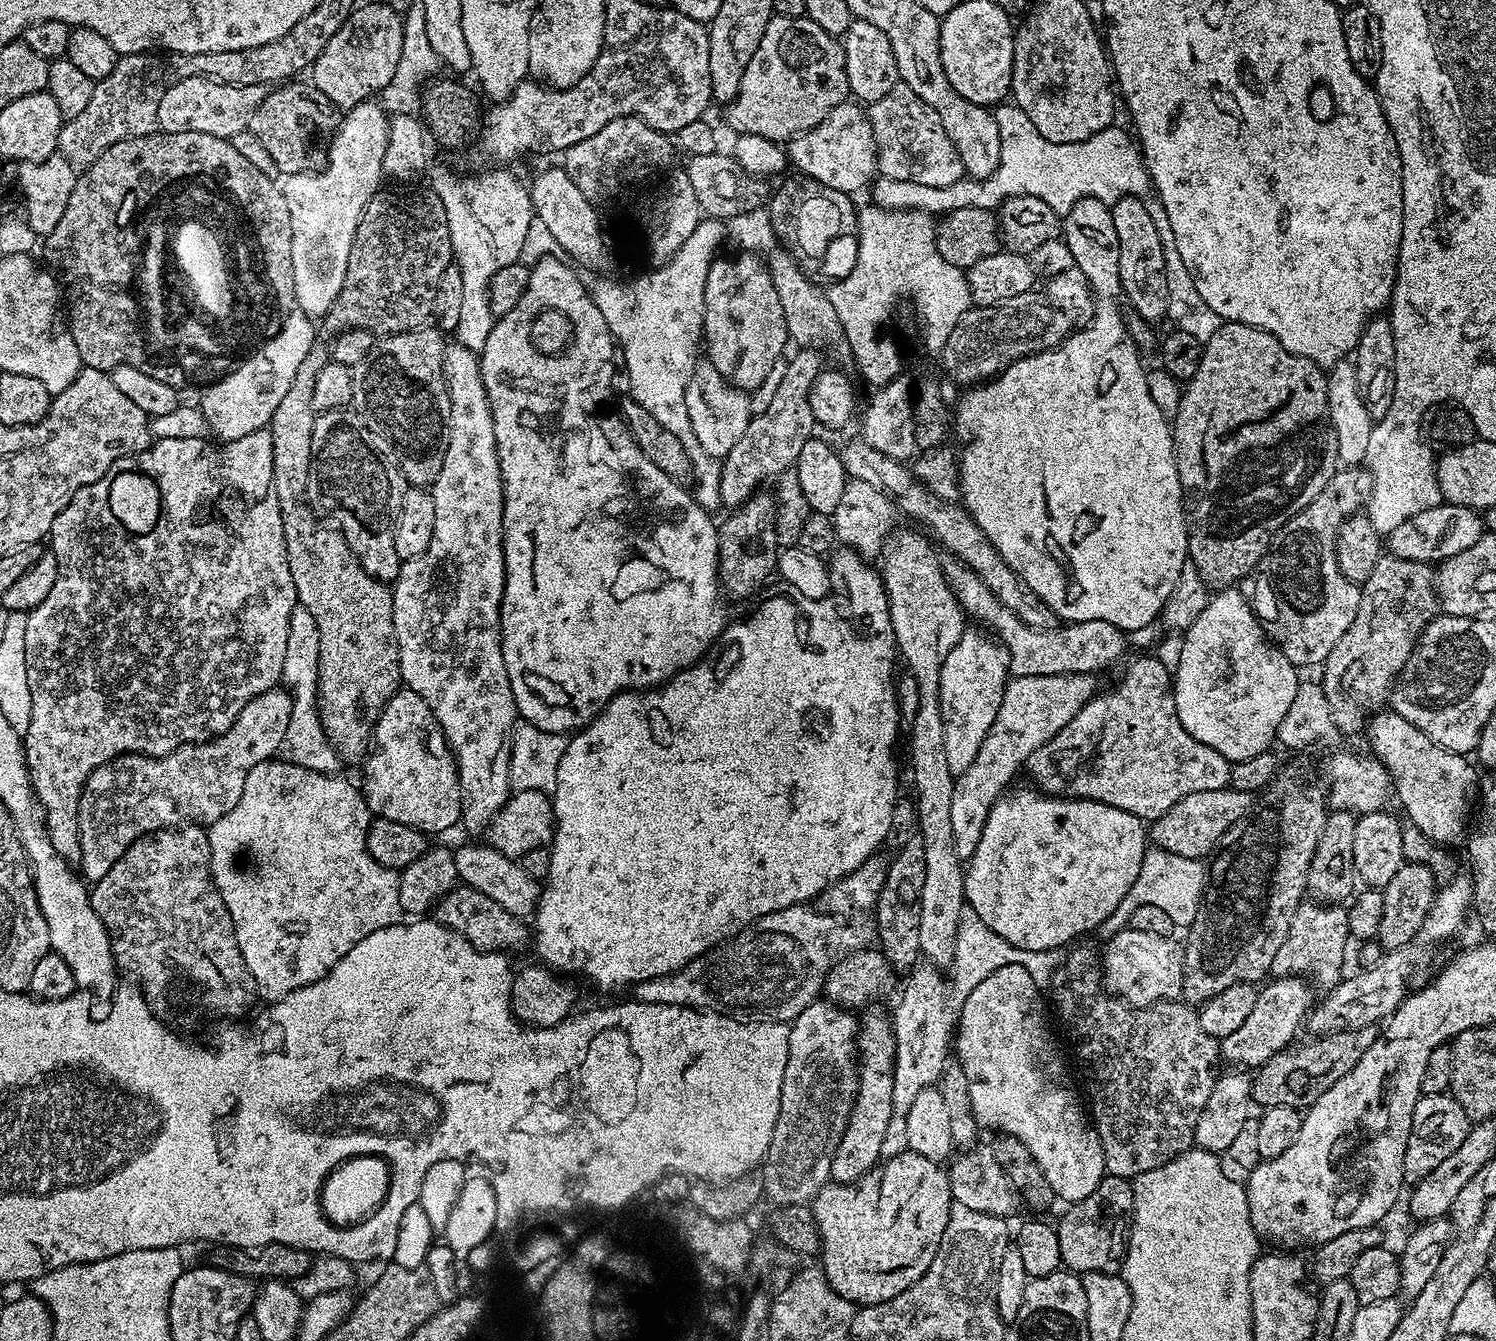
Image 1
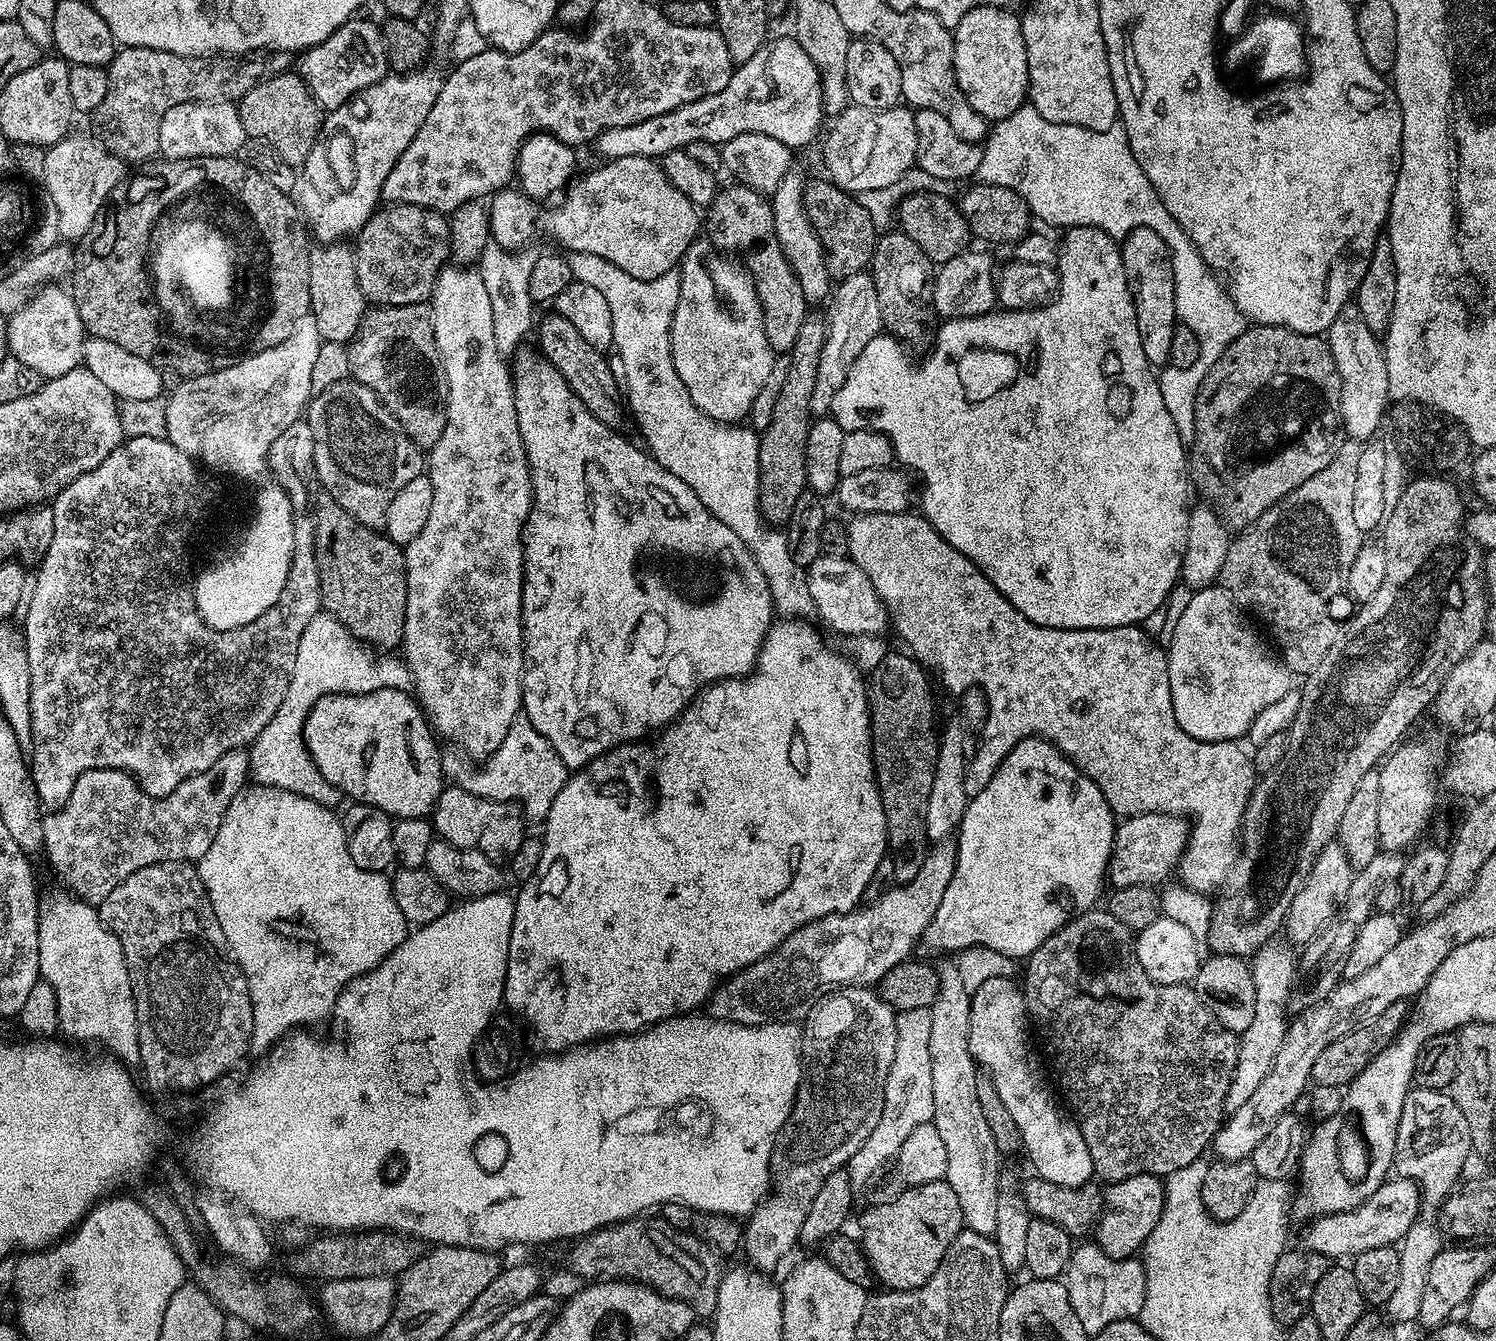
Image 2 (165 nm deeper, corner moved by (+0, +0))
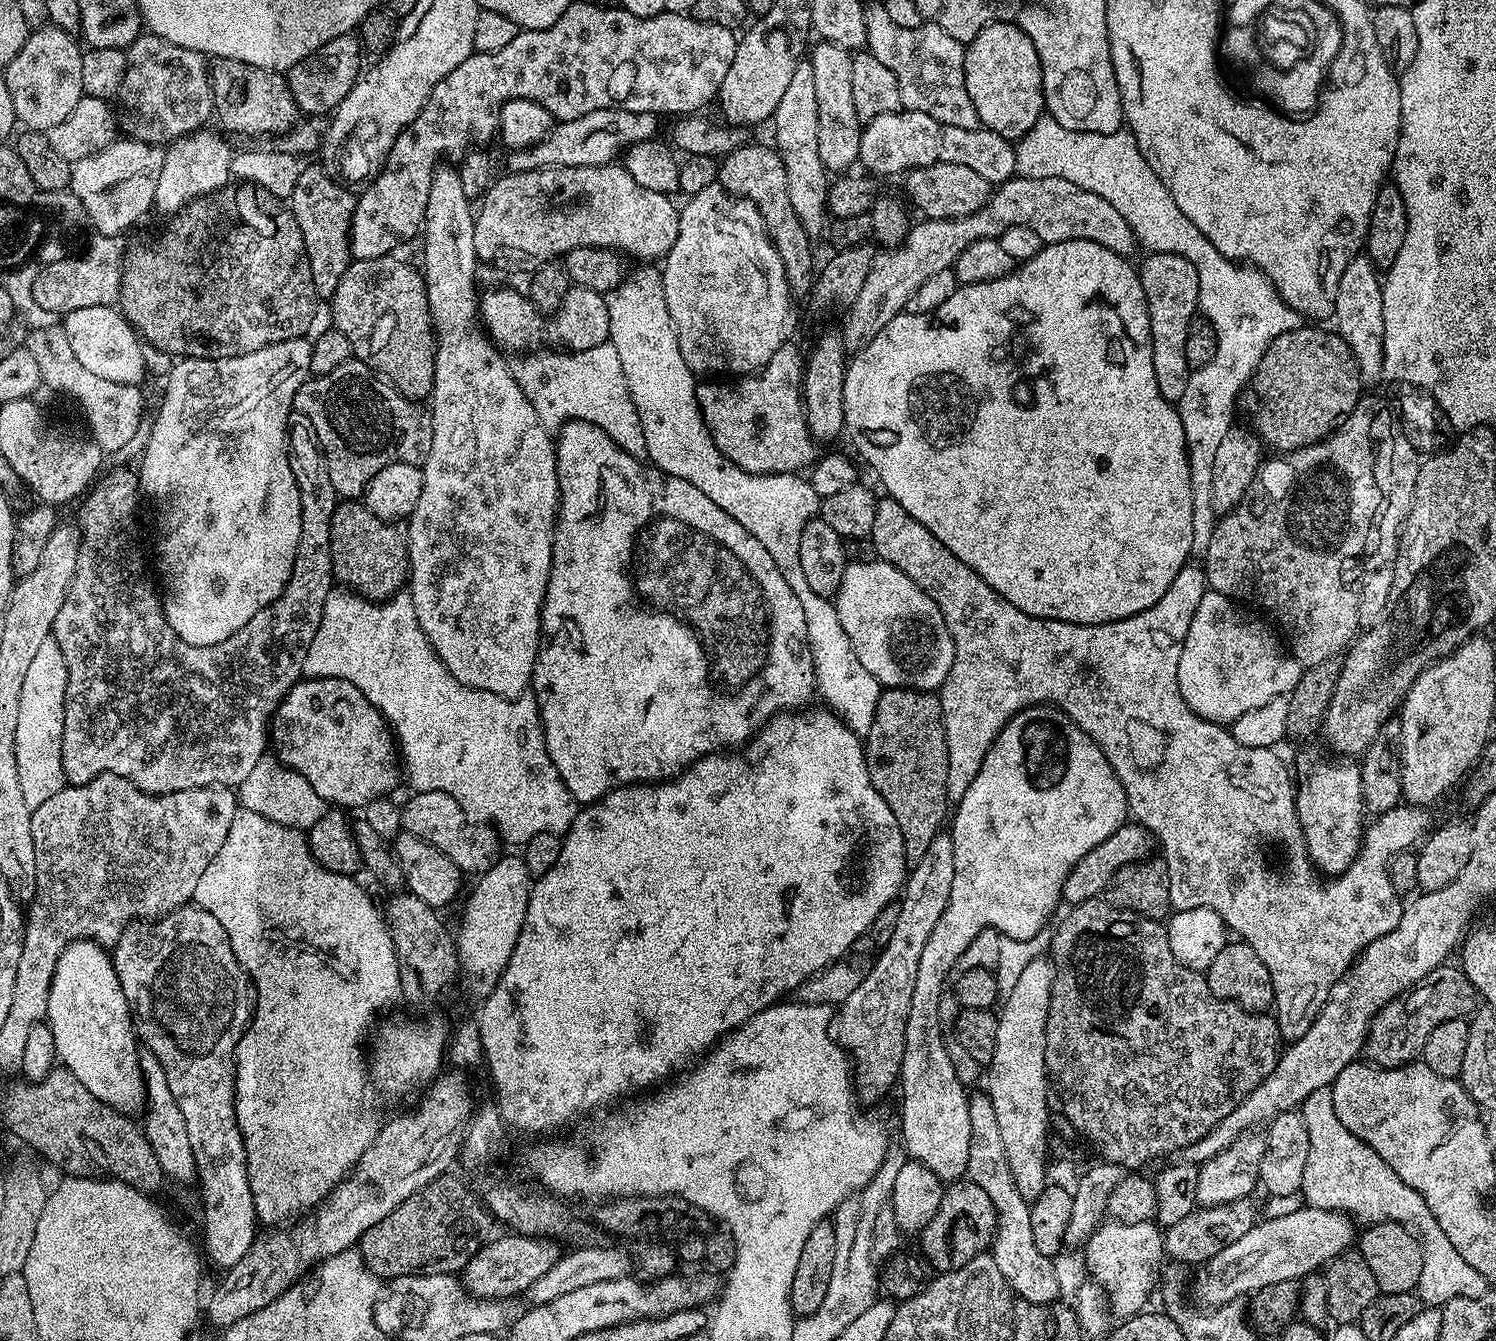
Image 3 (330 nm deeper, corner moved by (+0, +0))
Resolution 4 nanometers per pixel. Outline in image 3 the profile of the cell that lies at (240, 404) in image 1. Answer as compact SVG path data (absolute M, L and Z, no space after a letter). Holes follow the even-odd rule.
M297 338L286 342L274 342L274 346L266 346L262 350L254 350L250 354L218 358L217 360L193 360L180 358L175 361L172 372L166 377L168 385L164 388L164 397L160 400L160 409L152 420L152 429L148 432L148 441L144 444L144 453L140 456L138 467L138 488L160 507L156 516L156 528L160 531L158 540L158 556L162 584L163 614L168 625L174 630L180 640L190 645L214 646L218 642L226 642L254 614L270 606L282 594L288 575L292 572L296 551L300 549L300 534L302 532L302 514L300 510L300 491L295 478L288 478L284 484L284 492L275 496L272 491L280 480L280 468L286 474L292 472L290 459L290 431L288 432L288 415L293 415L294 394L304 385L310 376L310 354L312 340Z

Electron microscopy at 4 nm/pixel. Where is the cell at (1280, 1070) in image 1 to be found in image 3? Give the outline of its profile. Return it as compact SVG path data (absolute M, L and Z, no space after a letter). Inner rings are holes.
M1445 962L1435 968L1425 983L1417 984L1403 996L1391 1000L1373 1018L1364 1043L1363 1055L1367 1063L1383 1069L1402 1068L1405 1064L1413 1063L1423 1053L1426 1038L1430 1038L1434 1026L1442 1026L1442 1022L1447 1020L1467 1017L1477 1007L1478 997L1470 978L1466 978L1463 968L1451 968L1450 965L1451 963Z

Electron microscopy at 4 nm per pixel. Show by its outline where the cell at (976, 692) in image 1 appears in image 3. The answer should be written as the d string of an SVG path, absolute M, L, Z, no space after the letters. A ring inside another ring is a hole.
M941 834L930 842L922 862L911 865L907 873L898 897L900 909L880 957L869 972L863 973L860 985L835 1009L834 1039L852 1061L856 1094L865 1105L878 1103L891 1088L893 1091L897 1087L918 961L930 930L934 930L934 922L942 918L942 910L950 902L950 886L954 886L954 846L951 835Z

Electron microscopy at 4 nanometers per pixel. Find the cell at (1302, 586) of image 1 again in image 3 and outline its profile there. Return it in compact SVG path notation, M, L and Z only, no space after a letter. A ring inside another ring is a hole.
M1368 398L1361 399L1360 403L1356 405L1356 409L1345 418L1344 423L1336 431L1331 432L1325 440L1320 440L1317 444L1311 444L1293 452L1273 455L1273 460L1265 459L1257 468L1256 476L1250 482L1242 502L1238 502L1238 506L1234 506L1232 511L1223 518L1217 519L1216 529L1210 538L1210 546L1202 553L1202 567L1205 576L1208 577L1208 588L1214 592L1220 592L1224 596L1229 596L1237 602L1252 600L1256 596L1257 602L1269 612L1267 615L1269 617L1276 616L1277 621L1275 620L1275 623L1279 625L1282 632L1282 627L1284 627L1285 633L1283 632L1283 635L1286 637L1287 647L1290 649L1292 657L1301 666L1311 666L1323 660L1333 659L1337 654L1343 653L1346 646L1353 643L1360 628L1360 619L1358 618L1359 591L1366 575L1366 563L1363 560L1350 560L1350 558L1362 546L1368 544L1370 538L1367 534L1371 532L1372 528L1378 527L1383 518L1386 518L1385 511L1381 509L1386 502L1386 492L1378 479L1378 474L1376 478L1376 468L1372 465L1372 427L1375 426L1379 416L1380 404L1378 401L1368 400Z

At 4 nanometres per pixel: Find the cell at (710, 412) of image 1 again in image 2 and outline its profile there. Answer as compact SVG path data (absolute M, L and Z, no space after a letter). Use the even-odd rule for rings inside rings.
M697 238L692 241L678 265L678 306L674 306L670 330L672 361L674 370L678 370L678 378L682 378L682 386L686 386L694 406L698 406L702 414L717 420L722 426L735 425L743 421L740 420L743 416L745 419L751 413L754 398L758 398L762 386L766 386L766 378L770 378L770 370L778 359L766 338L757 281L751 275L748 277L744 272L736 272L735 266L728 260L731 259L721 255L707 239Z

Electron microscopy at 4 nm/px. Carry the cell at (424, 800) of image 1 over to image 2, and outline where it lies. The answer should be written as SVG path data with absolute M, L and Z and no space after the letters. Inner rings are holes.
M403 688L323 696L308 712L304 741L326 782L339 788L349 801L374 806L396 820L427 817L446 787L442 748L436 745L429 717Z

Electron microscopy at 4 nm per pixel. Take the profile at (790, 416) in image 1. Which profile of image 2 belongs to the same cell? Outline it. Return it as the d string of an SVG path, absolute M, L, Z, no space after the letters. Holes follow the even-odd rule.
M867 271L850 274L845 280L839 281L831 293L828 306L828 312L826 311L828 337L822 346L820 373L816 379L818 404L819 407L821 404L824 410L831 409L832 395L842 386L848 369L858 358L858 354L862 354L862 350L866 350L866 342L870 342L870 338L879 336L882 332L878 294L874 290L872 277Z

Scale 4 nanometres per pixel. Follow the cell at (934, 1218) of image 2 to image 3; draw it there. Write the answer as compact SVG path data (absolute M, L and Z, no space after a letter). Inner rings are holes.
M952 1182L945 1187L944 1197L934 1218L930 1218L923 1232L919 1233L919 1251L937 1273L953 1272L966 1266L970 1258L987 1253L995 1234L996 1211L986 1190L971 1182Z

